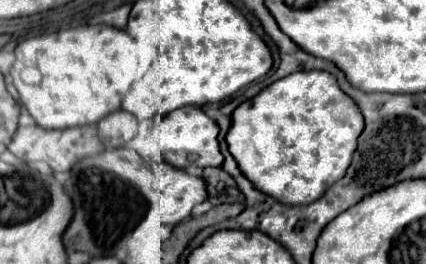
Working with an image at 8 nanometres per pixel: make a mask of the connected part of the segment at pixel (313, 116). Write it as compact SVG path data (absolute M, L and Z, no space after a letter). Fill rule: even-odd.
M298 71L236 107L226 143L238 169L258 191L284 205L308 205L346 173L362 129L360 109L330 73Z

